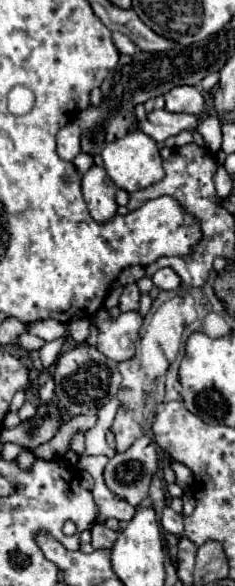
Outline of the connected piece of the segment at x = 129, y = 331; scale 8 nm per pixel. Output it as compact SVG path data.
M99 310L97 318L91 318L99 326L97 348L109 360L125 362L135 356L135 344L139 340L139 330L143 318L137 312L123 312L117 320L109 320L107 310Z

